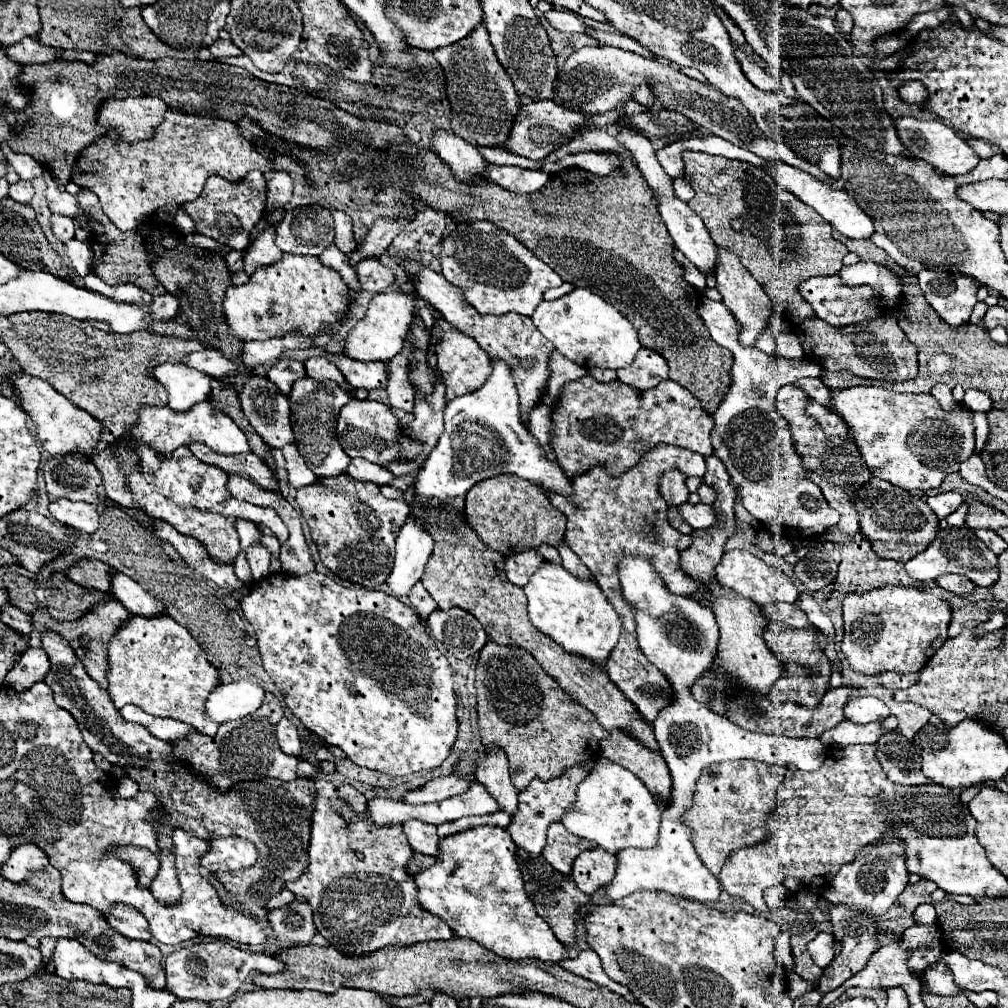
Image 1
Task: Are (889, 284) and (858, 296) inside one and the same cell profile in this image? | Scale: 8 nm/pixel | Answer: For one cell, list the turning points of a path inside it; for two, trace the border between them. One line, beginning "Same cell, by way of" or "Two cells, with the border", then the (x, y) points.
Two cells, with the border (838, 275), (843, 285), (847, 287), (870, 287), (873, 290), (874, 296), (877, 296), (877, 299), (886, 310)

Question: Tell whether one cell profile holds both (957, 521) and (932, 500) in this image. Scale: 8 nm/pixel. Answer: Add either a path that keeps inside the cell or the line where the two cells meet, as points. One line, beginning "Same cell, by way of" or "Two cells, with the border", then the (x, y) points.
Two cells, with the border (944, 523), (946, 518), (949, 515), (951, 515), (951, 513), (954, 513), (965, 501)

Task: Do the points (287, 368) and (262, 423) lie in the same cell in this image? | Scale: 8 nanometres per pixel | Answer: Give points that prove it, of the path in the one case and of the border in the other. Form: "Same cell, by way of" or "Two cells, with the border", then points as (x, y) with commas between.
Two cells, with the border (265, 373), (265, 375), (274, 383), (274, 386), (277, 386), (277, 389), (283, 395), (285, 395), (285, 397), (289, 398)

